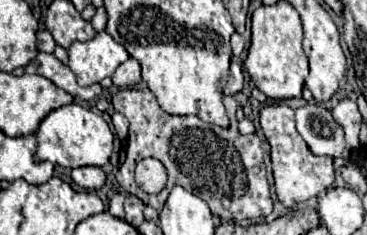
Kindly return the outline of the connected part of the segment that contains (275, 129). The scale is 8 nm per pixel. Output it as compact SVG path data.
M266 104L260 110L260 128L270 144L274 192L286 208L294 208L320 192L324 192L334 182L334 166L330 156L316 156L310 152L304 138L294 126L294 110L286 104Z

